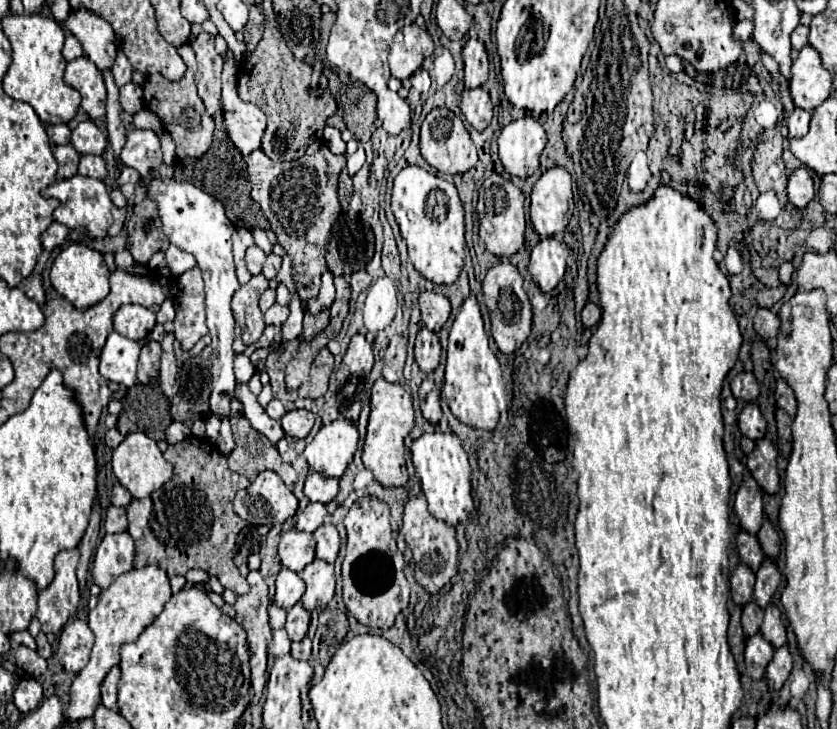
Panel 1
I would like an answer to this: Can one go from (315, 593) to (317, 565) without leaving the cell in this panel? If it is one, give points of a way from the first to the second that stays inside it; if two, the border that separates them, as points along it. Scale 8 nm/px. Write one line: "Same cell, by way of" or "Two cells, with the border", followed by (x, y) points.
Same cell, by way of (322, 574)

